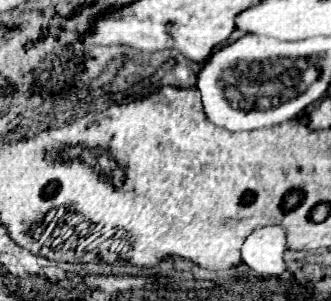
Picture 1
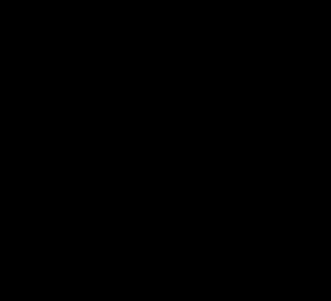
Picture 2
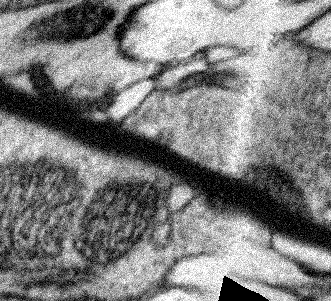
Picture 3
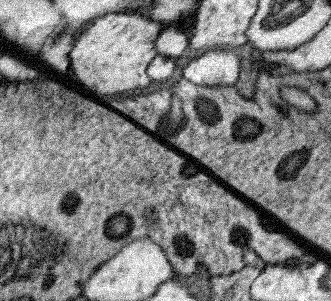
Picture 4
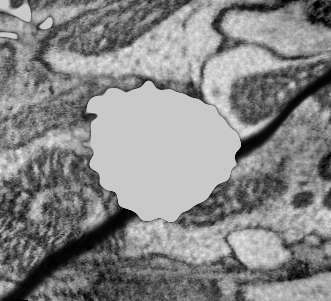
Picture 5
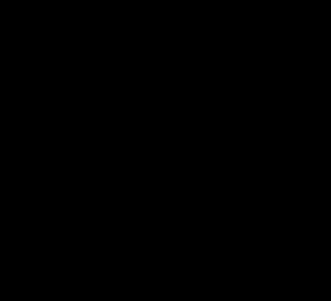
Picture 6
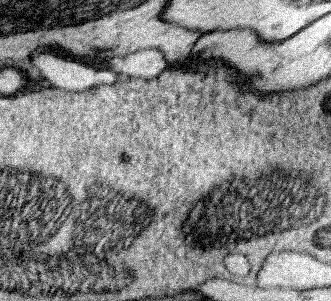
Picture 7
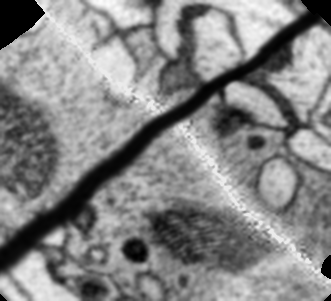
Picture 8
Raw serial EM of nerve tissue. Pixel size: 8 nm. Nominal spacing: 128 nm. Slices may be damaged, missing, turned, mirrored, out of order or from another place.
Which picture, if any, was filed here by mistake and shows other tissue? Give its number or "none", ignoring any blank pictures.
none

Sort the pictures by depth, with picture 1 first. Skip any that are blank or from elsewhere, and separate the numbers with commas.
1, 5, 7, 3, 8, 4

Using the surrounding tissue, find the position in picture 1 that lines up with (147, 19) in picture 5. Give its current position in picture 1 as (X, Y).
(139, 8)

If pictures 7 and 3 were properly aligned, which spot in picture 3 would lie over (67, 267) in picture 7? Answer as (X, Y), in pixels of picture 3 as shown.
(74, 258)

